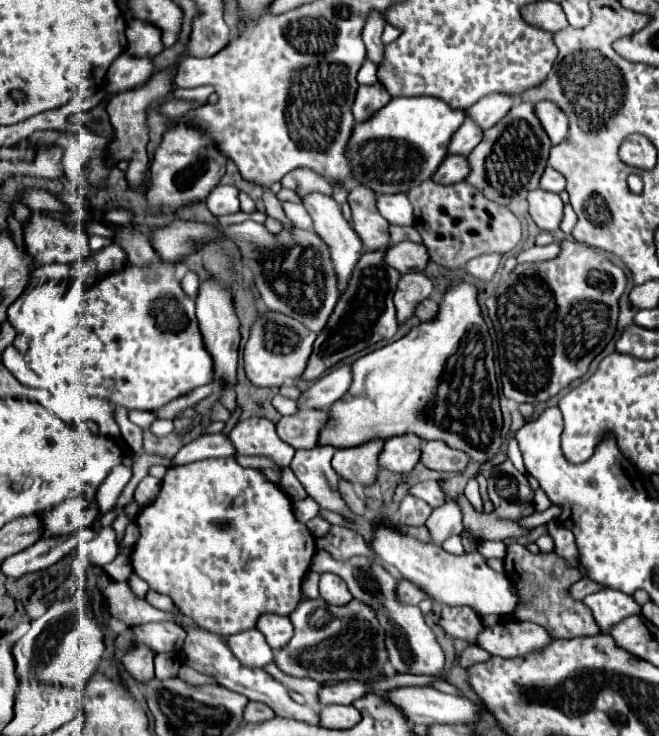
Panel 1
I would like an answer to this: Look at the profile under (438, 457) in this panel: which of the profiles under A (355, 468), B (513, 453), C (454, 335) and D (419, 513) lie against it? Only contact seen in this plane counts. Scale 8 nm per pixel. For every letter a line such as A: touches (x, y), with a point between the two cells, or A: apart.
A: apart
B: apart
C: touches (450, 446)
D: apart

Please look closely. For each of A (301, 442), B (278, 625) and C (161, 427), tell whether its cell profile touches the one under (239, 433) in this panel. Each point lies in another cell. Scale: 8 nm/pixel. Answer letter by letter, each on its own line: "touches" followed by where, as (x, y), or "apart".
A: touches (282, 439)
B: apart
C: apart

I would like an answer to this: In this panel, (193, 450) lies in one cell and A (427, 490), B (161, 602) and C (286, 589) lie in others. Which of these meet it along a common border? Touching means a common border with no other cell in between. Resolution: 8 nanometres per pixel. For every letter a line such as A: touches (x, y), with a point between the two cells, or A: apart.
A: apart
B: apart
C: touches (202, 458)

